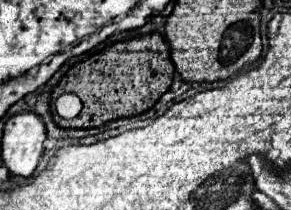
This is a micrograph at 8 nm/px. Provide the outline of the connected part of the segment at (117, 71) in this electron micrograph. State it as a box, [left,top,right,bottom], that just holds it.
[52,33,174,129]

